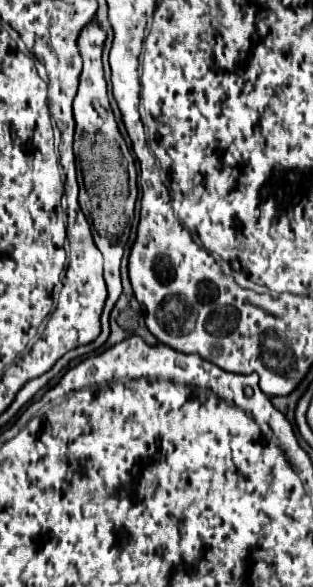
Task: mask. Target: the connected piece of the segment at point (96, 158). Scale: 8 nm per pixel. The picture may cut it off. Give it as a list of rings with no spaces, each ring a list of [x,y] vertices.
[[[92,19],[78,37],[78,49],[84,61],[84,69],[80,73],[80,83],[78,83],[78,93],[74,97],[72,109],[74,109],[74,121],[76,121],[76,131],[74,131],[74,157],[76,157],[76,175],[78,175],[78,185],[80,185],[80,205],[82,211],[86,213],[90,227],[92,227],[92,237],[96,247],[100,249],[100,253],[104,255],[104,281],[108,287],[108,297],[104,303],[104,311],[102,311],[102,333],[98,335],[98,339],[94,339],[92,343],[84,345],[84,347],[76,347],[72,351],[68,351],[56,365],[54,369],[50,369],[46,375],[32,379],[30,385],[26,389],[22,389],[20,393],[36,393],[40,387],[44,387],[58,371],[62,371],[68,361],[82,357],[90,351],[96,351],[110,335],[110,327],[108,327],[108,317],[110,311],[116,303],[116,299],[122,293],[122,283],[120,283],[120,261],[124,255],[124,245],[126,245],[126,233],[128,233],[128,225],[132,221],[134,215],[134,203],[136,203],[136,167],[134,167],[134,157],[124,141],[124,137],[118,131],[118,125],[114,121],[110,103],[108,103],[108,89],[106,89],[106,79],[104,79],[104,69],[102,69],[102,47],[106,41],[106,31],[96,23],[96,19]]]

